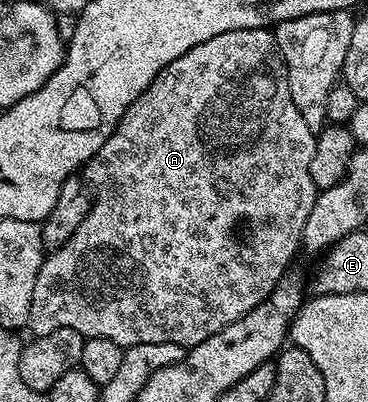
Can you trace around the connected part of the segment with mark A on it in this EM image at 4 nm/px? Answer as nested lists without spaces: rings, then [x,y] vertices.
[[[271,28],[229,30],[225,34],[217,34],[217,38],[209,38],[209,42],[193,46],[193,50],[169,62],[169,66],[157,74],[155,83],[133,101],[115,127],[115,133],[85,166],[85,179],[93,193],[91,209],[77,234],[73,234],[65,246],[44,255],[33,286],[30,331],[33,330],[35,336],[44,336],[58,328],[72,328],[84,338],[109,338],[109,342],[117,342],[124,350],[145,342],[173,342],[190,350],[225,326],[237,322],[237,318],[249,314],[249,310],[259,305],[260,300],[265,299],[288,275],[291,259],[301,252],[305,222],[317,195],[309,174],[316,135],[316,129],[310,128],[305,118],[301,118],[301,110],[293,106],[287,65],[283,63],[283,55],[275,44],[275,33]]]

